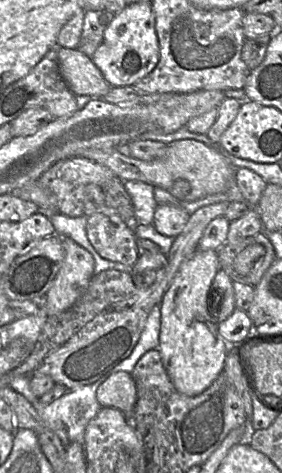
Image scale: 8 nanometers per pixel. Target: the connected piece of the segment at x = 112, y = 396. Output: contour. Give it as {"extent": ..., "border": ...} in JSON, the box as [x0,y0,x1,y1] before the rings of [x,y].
{"extent":[96,374,137,417],"border":[[[111,374],[96,391],[97,401],[102,408],[115,408],[126,417],[133,414],[137,402],[137,389],[131,374]]]}

